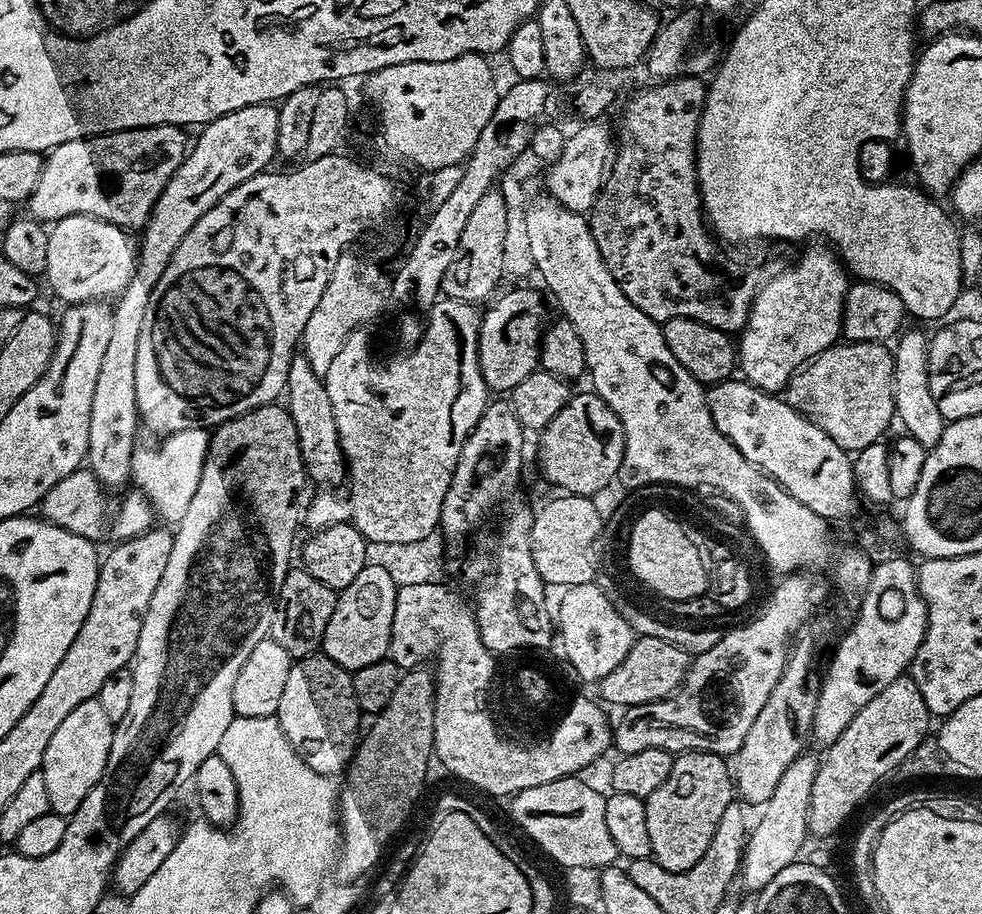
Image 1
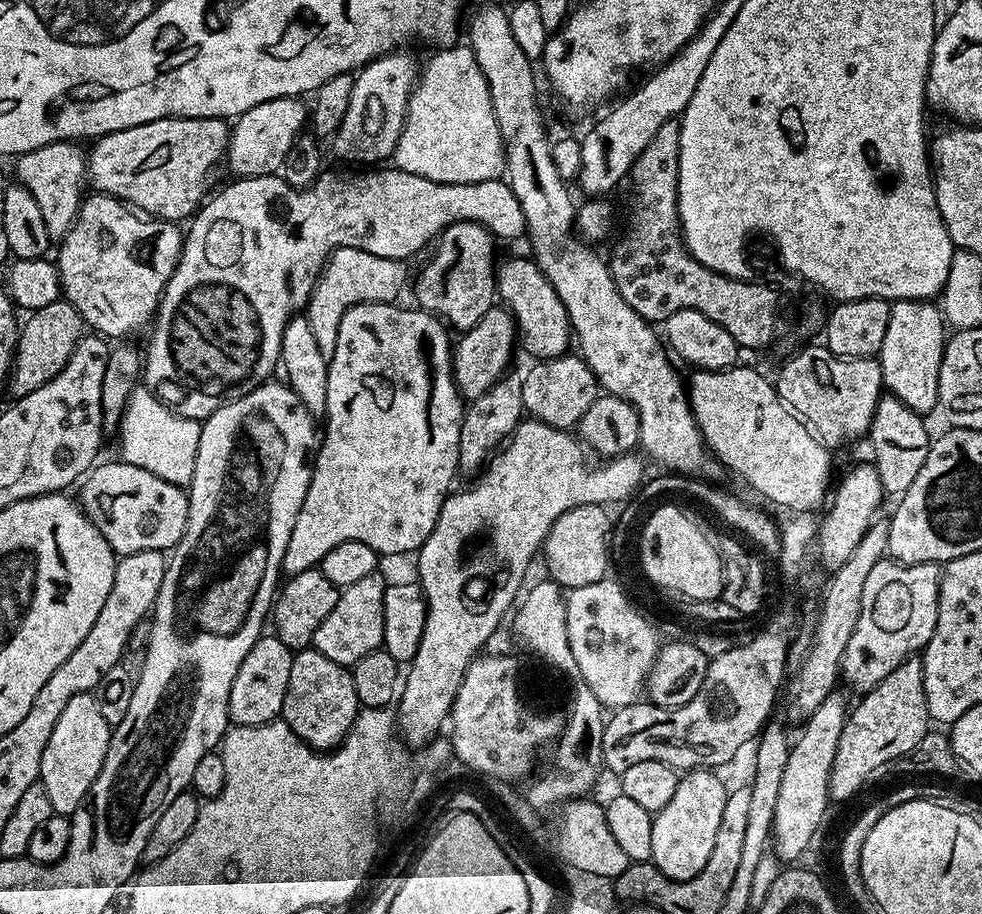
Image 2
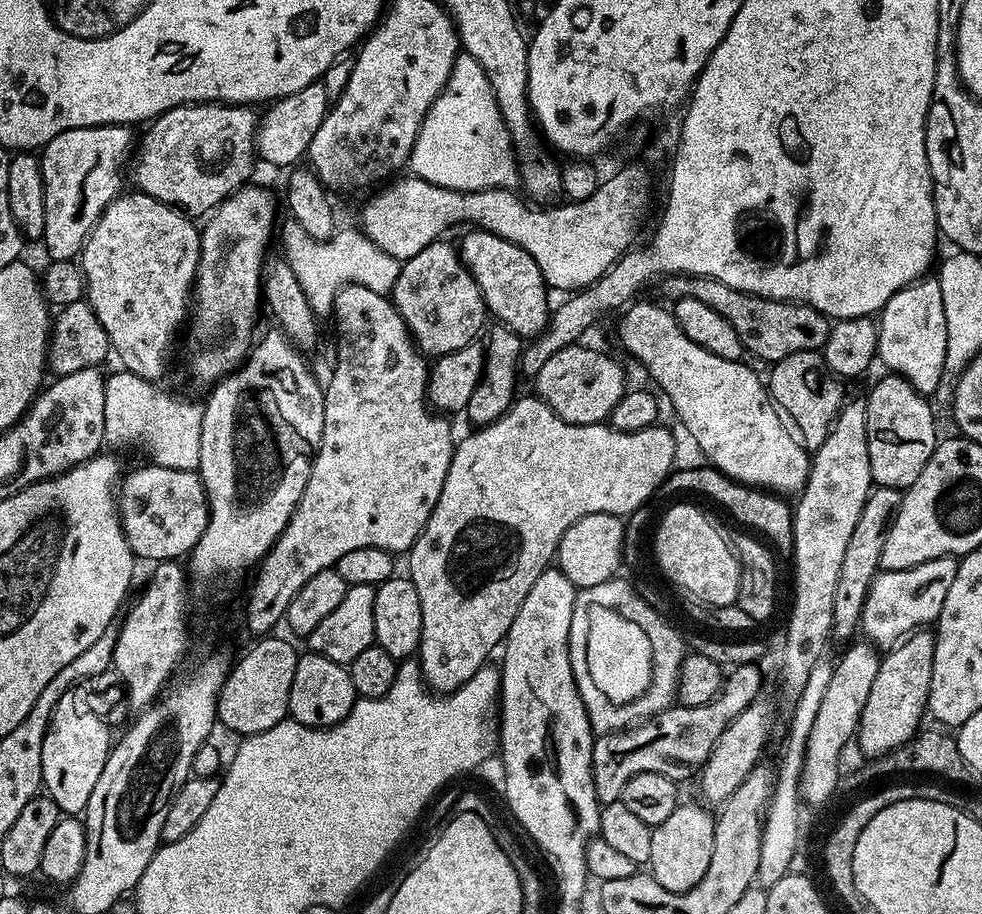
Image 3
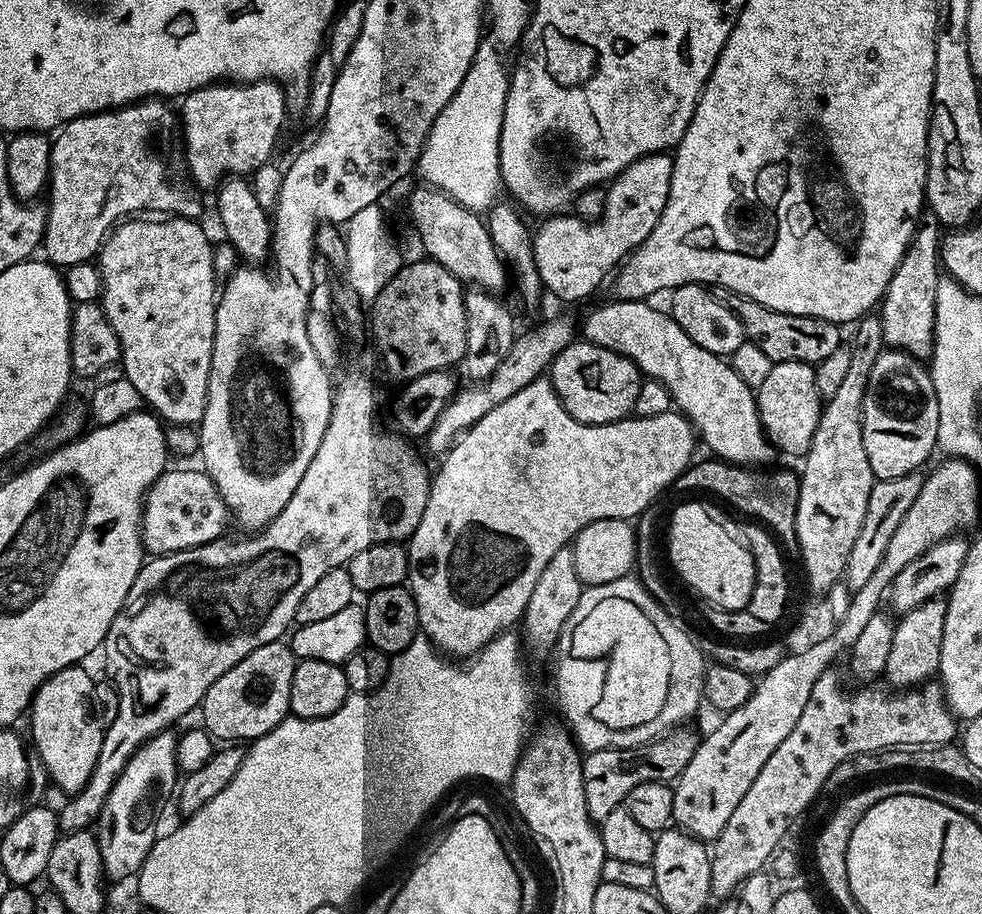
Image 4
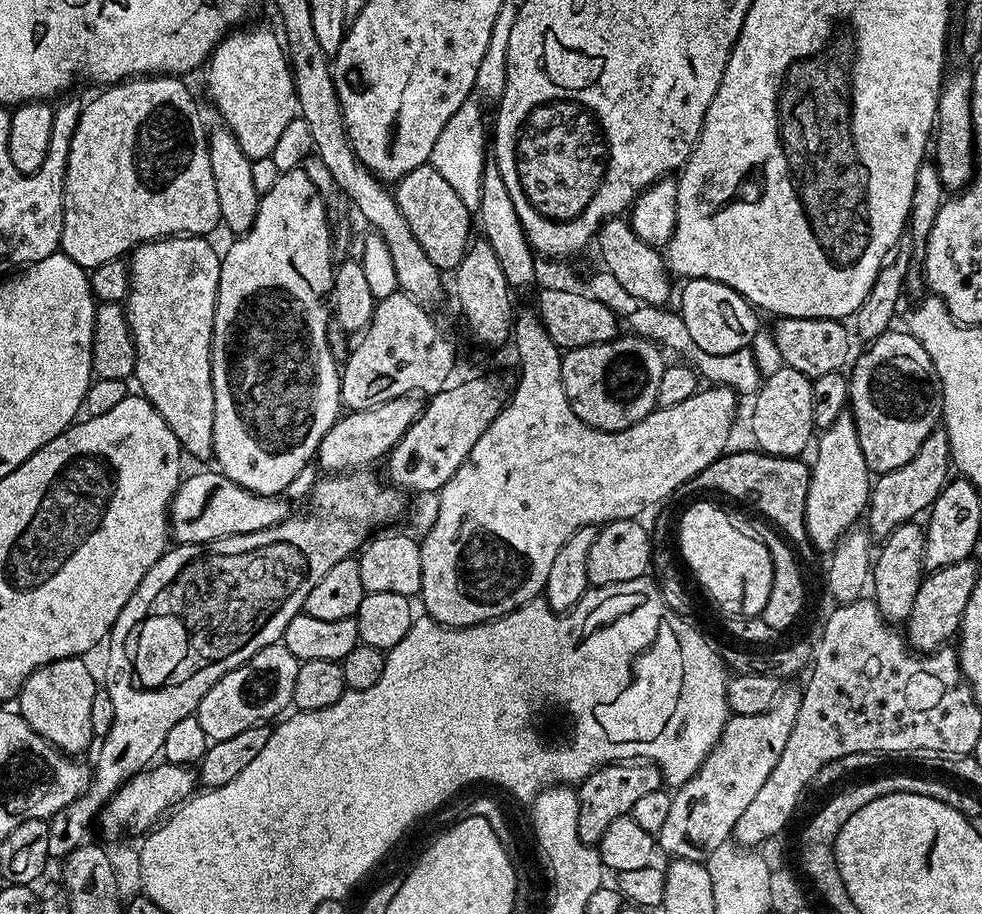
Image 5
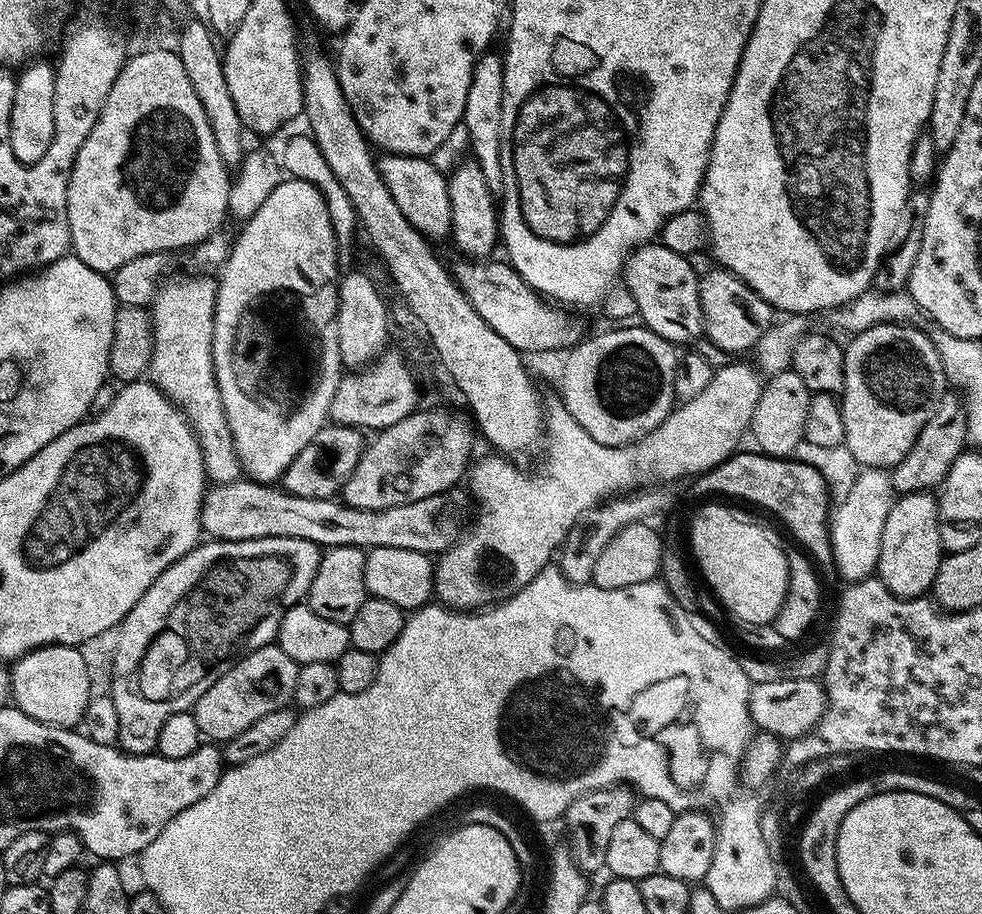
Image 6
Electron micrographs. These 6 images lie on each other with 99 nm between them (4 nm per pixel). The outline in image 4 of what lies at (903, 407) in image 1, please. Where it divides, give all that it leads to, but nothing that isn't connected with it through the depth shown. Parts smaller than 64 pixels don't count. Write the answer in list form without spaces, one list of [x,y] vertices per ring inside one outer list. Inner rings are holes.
[[[931,210],[920,213],[920,221],[916,223],[916,229],[912,235],[912,242],[908,245],[902,262],[898,264],[898,270],[888,283],[888,289],[884,292],[884,299],[879,309],[879,318],[883,324],[882,334],[885,345],[889,349],[908,352],[917,358],[928,358],[932,355],[932,343],[934,342],[934,306],[938,302],[938,282],[942,275],[940,262],[940,246],[942,243],[942,225]]]

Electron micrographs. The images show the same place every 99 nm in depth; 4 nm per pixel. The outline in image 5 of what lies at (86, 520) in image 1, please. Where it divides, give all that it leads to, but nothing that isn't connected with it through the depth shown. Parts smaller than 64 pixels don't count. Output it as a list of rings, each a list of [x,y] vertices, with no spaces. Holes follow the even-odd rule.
[[[219,470],[212,472],[196,472],[193,476],[185,475],[180,482],[180,488],[172,496],[170,509],[170,536],[176,544],[205,544],[218,538],[226,538],[234,534],[250,534],[258,530],[266,530],[275,524],[281,524],[288,519],[290,509],[284,498],[280,496],[259,496],[226,478]]]

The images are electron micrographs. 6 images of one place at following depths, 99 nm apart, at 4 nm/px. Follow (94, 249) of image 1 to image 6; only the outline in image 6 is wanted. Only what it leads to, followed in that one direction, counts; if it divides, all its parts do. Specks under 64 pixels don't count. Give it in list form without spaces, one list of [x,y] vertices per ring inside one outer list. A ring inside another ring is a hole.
[[[212,274],[187,275],[176,277],[173,275],[171,278],[165,279],[156,293],[155,300],[150,305],[154,350],[152,351],[152,361],[148,367],[148,376],[151,383],[155,384],[160,393],[167,396],[168,401],[175,404],[184,413],[188,423],[192,425],[192,430],[195,432],[202,450],[205,477],[213,485],[233,484],[235,480],[241,479],[242,469],[234,446],[234,438],[230,434],[230,424],[226,422],[226,410],[222,406],[222,398],[216,385],[216,371],[212,365],[212,339],[214,338],[218,280]]]

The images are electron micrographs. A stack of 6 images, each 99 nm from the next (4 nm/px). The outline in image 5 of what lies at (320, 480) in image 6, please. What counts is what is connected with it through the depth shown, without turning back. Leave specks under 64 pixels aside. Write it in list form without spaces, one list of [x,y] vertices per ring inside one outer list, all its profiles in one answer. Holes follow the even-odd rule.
[[[409,394],[402,398],[394,398],[378,406],[370,406],[361,412],[345,411],[322,438],[320,449],[315,459],[328,474],[340,474],[345,470],[360,470],[370,466],[374,460],[383,461],[392,447],[403,438],[406,430],[414,426],[414,422],[424,412],[425,401],[419,395]]]

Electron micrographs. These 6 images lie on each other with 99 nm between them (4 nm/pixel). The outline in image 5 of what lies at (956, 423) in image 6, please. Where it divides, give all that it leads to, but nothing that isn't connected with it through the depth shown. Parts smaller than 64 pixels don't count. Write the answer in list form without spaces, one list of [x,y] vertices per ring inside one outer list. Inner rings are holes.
[[[937,430],[918,446],[918,454],[906,462],[906,466],[898,466],[898,470],[881,472],[875,477],[872,494],[868,497],[866,509],[866,531],[873,541],[882,542],[898,526],[915,521],[916,515],[927,513],[944,485],[950,479],[952,455],[948,435],[943,430]]]

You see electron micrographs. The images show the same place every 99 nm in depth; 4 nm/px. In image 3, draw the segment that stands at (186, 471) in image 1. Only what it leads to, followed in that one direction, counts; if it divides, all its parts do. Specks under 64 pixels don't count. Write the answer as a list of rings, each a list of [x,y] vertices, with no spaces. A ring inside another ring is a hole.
[[[117,370],[104,381],[104,444],[112,448],[132,448],[141,444],[147,459],[158,466],[194,472],[202,454],[204,404],[175,400],[153,381],[133,372]]]

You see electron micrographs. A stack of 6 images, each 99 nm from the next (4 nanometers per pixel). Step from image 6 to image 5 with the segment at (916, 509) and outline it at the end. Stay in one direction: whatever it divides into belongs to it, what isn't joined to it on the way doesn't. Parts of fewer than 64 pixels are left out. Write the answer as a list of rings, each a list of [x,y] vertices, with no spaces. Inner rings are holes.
[[[909,522],[898,526],[879,545],[871,565],[870,592],[874,597],[882,618],[893,626],[903,625],[910,618],[910,610],[914,610],[914,597],[918,595],[920,582],[926,575],[924,567],[924,537],[926,535],[919,523]]]

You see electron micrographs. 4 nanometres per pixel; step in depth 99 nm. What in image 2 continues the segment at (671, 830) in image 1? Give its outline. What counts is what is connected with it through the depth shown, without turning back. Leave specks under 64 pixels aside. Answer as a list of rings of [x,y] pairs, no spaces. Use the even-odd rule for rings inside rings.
[[[693,768],[680,776],[678,790],[670,797],[670,802],[652,817],[654,834],[650,841],[651,863],[666,878],[689,880],[706,866],[710,850],[714,850],[714,838],[718,825],[722,822],[722,809],[726,807],[729,789],[724,788],[715,771],[706,768]]]

